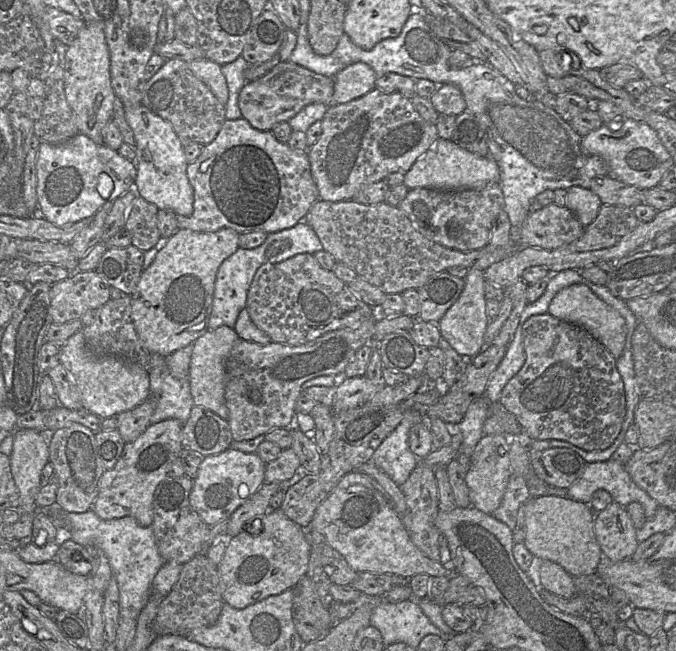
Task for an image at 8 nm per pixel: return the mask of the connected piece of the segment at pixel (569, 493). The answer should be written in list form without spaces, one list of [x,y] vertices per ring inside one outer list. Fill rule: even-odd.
[[[610,459],[586,464],[582,475],[566,489],[565,497],[589,504],[597,490],[607,491],[613,502],[622,507],[632,502],[640,503],[646,519],[652,518],[659,507],[655,500],[634,483],[624,465]]]

